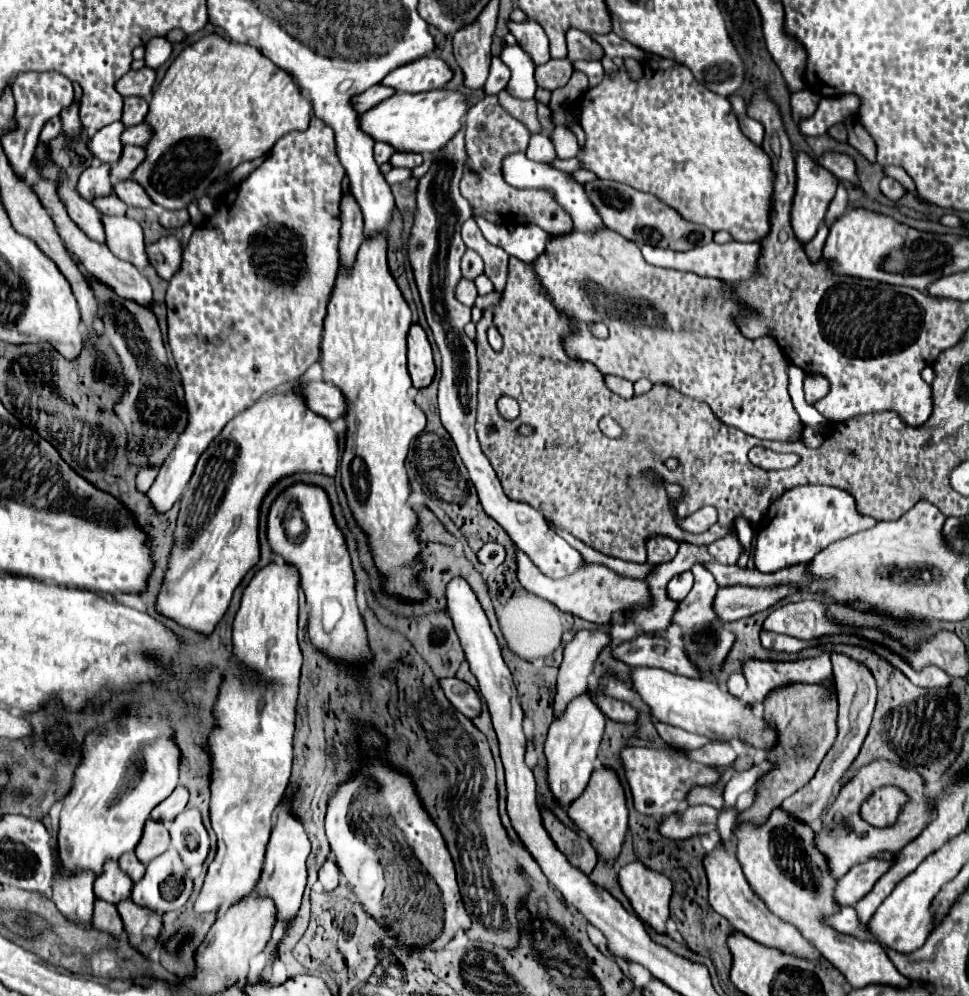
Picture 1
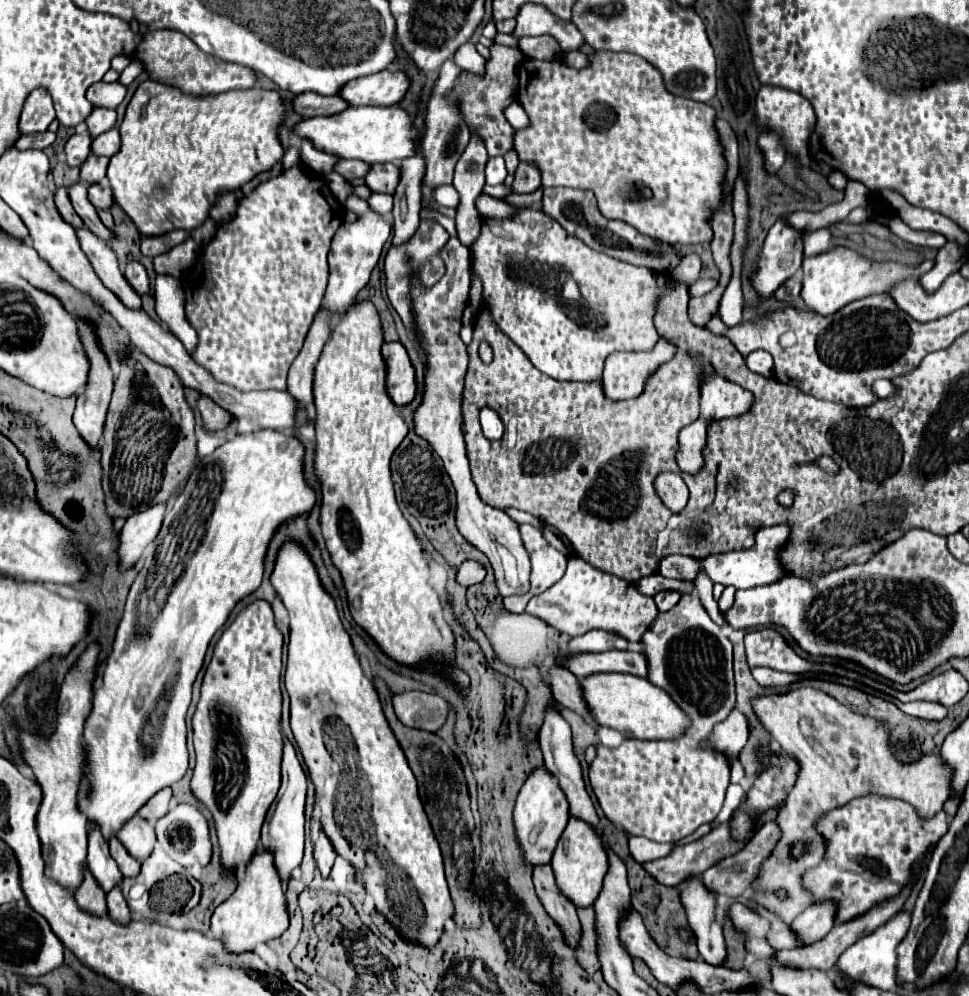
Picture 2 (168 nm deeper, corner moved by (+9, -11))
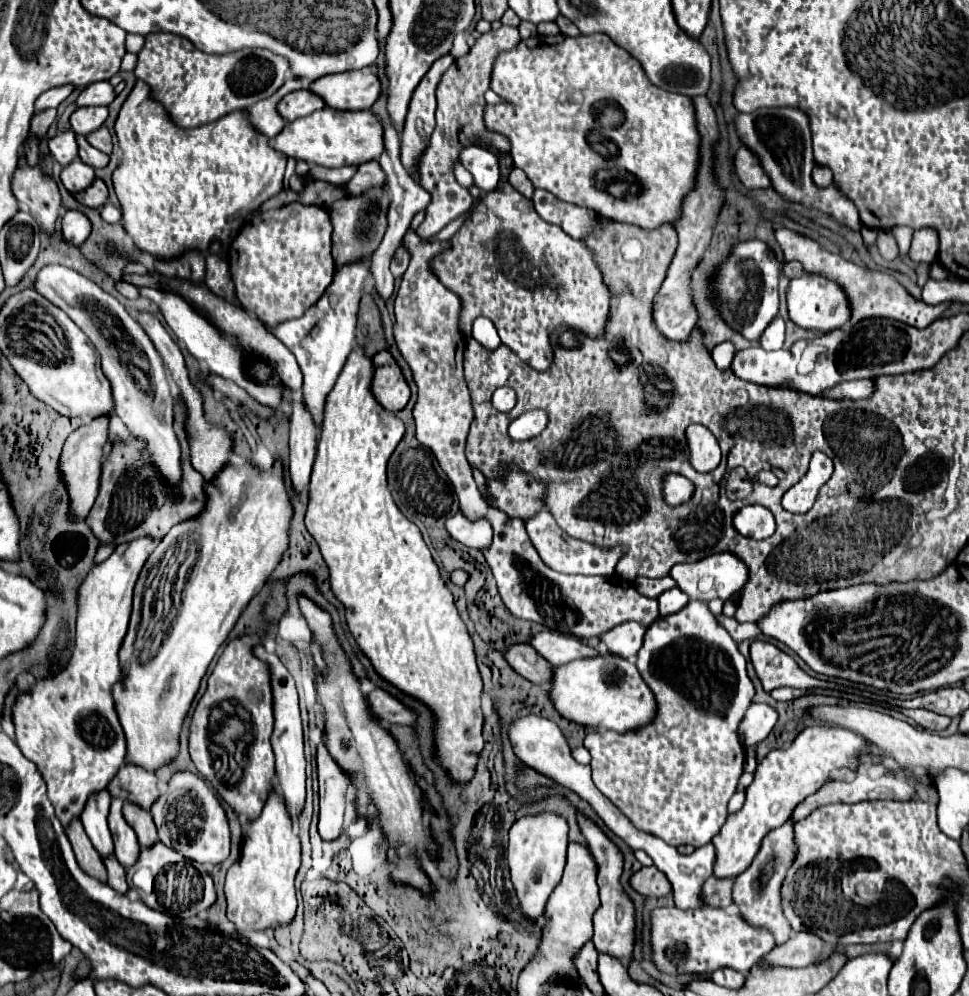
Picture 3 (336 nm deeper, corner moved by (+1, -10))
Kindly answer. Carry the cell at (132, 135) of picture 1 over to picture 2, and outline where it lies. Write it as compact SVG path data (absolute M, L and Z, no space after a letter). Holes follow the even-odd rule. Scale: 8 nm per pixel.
M117 128L95 136L91 142L91 154L95 154L95 156L111 158L117 150L119 150L119 130Z

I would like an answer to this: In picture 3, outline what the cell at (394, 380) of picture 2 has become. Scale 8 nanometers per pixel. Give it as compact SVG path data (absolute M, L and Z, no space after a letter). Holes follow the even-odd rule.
M387 349L379 351L373 357L373 363L375 363L375 381L371 385L371 391L375 399L387 411L393 411L393 413L401 411L411 399L411 389L407 385L403 369Z

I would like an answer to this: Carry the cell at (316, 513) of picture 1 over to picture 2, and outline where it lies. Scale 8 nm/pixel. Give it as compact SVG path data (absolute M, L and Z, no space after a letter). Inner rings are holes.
M297 542L283 544L271 582L291 618L291 642L285 670L285 688L291 698L291 730L319 796L323 830L331 836L339 856L349 860L355 868L363 868L361 878L367 892L373 896L375 908L383 912L407 940L429 948L437 944L445 920L453 916L453 904L443 872L441 850L419 800L417 780L385 720L371 680L363 674L351 638L339 620L335 600L323 590L313 562Z

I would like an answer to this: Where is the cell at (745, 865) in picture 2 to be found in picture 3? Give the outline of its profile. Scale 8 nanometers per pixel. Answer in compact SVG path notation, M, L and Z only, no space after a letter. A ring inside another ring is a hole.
M711 875L703 885L705 903L711 907L731 905L733 903L733 899L731 899L733 883L735 883L735 879L715 879L715 875Z

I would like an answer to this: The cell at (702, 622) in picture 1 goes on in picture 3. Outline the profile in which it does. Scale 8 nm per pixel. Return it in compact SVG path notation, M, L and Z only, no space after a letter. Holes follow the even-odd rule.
M689 601L683 611L677 611L675 615L667 615L667 617L659 617L655 619L655 623L651 623L651 627L645 633L645 641L643 647L639 649L639 659L637 659L637 669L643 675L645 683L651 687L651 691L655 693L657 699L657 717L653 719L653 723L637 729L637 731L629 731L629 733L615 733L615 731L605 731L605 733L589 733L585 737L585 747L591 753L591 769L593 769L593 783L597 785L597 789L641 831L647 831L649 835L655 835L659 839L663 839L667 845L693 845L693 847L701 847L705 843L709 843L717 833L719 827L723 827L725 819L727 819L727 803L731 799L731 795L737 789L739 777L743 773L743 761L745 761L745 749L737 739L737 725L743 719L747 707L751 705L751 699L755 695L753 683L747 677L745 671L745 657L739 653L737 643L733 641L733 637L727 633L725 627L719 625L719 621L715 619L715 615L709 611L707 603L699 603L699 601Z

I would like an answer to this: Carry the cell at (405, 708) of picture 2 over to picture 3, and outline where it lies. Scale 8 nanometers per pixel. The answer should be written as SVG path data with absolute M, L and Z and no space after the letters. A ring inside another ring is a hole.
M373 689L369 693L371 711L383 719L383 723L389 725L415 725L419 721L419 713L409 709L405 703L401 703L397 697L393 697L385 689Z

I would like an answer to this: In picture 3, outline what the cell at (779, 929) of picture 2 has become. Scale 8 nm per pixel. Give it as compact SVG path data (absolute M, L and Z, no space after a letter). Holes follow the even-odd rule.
M661 907L651 911L651 943L653 961L661 971L667 973L695 973L711 975L719 967L731 967L747 973L763 955L775 947L771 931L747 923L737 911L719 907L703 907L681 911L677 907Z

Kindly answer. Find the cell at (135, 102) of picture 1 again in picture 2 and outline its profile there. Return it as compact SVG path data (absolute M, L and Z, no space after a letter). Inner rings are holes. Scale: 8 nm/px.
M93 108L93 112L87 116L85 124L87 124L87 130L91 134L91 138L107 132L107 128L113 128L115 124L115 110L107 110L107 108Z

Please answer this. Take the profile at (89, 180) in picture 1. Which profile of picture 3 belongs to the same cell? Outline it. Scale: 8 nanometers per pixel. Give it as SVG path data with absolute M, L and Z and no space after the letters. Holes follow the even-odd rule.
M67 209L61 219L61 233L73 245L81 245L91 233L91 221L75 209Z

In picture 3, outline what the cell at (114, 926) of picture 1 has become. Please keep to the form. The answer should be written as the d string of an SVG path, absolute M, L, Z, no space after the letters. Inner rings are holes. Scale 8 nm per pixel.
M75 819L75 821L67 827L67 837L69 837L71 845L73 845L73 851L75 851L75 857L77 857L79 867L81 867L87 875L91 875L91 877L99 879L101 883L105 883L105 881L107 881L107 869L103 867L103 859L99 857L99 853L97 853L95 847L91 845L91 841L89 841L89 837L85 835L85 829L83 829L83 825L81 825L79 819Z

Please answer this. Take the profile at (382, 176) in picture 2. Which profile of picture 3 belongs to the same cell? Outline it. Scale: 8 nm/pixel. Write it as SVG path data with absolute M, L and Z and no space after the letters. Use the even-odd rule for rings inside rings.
M369 161L359 165L355 177L343 187L349 191L349 195L361 195L363 191L369 191L371 187L379 187L379 183L387 183L385 171L381 169L377 161Z

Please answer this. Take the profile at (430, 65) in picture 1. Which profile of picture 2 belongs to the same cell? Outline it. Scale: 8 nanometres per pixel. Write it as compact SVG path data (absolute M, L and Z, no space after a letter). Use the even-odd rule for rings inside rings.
M385 68L381 72L349 80L339 90L339 98L351 106L391 106L405 96L407 88L409 80L403 72Z

